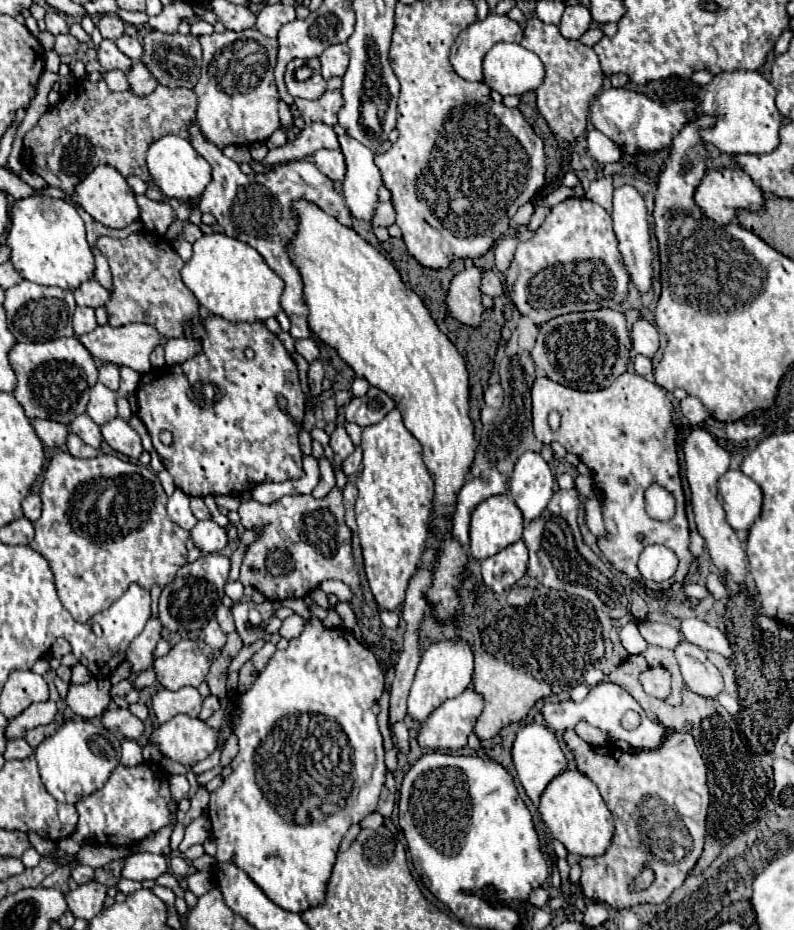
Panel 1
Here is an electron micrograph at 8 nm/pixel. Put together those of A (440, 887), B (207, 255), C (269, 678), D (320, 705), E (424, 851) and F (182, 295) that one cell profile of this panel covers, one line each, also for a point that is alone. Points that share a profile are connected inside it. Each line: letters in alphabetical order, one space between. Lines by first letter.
A E
B
C D
F

